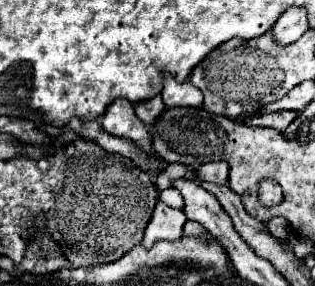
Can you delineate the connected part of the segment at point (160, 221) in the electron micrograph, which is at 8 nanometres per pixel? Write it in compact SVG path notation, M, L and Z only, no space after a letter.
M158 201L156 209L152 213L152 219L150 219L148 227L146 227L142 245L146 249L150 249L158 241L176 241L176 239L180 239L186 221L188 219L186 219L184 211L172 209L166 203Z

